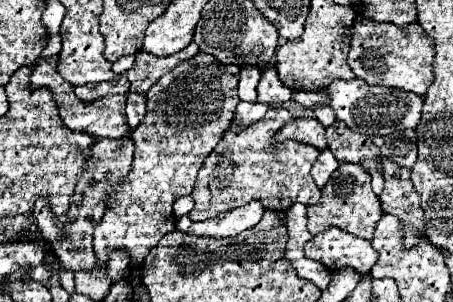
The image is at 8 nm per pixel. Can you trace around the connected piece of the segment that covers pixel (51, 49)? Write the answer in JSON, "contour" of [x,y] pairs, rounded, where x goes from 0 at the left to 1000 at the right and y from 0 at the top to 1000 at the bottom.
{"contour":[[[113,119],[108,139],[104,139],[104,152],[95,159],[95,172],[86,185],[86,205],[91,199],[104,199],[108,185],[126,185],[130,172],[135,172],[135,126],[130,119]]]}

